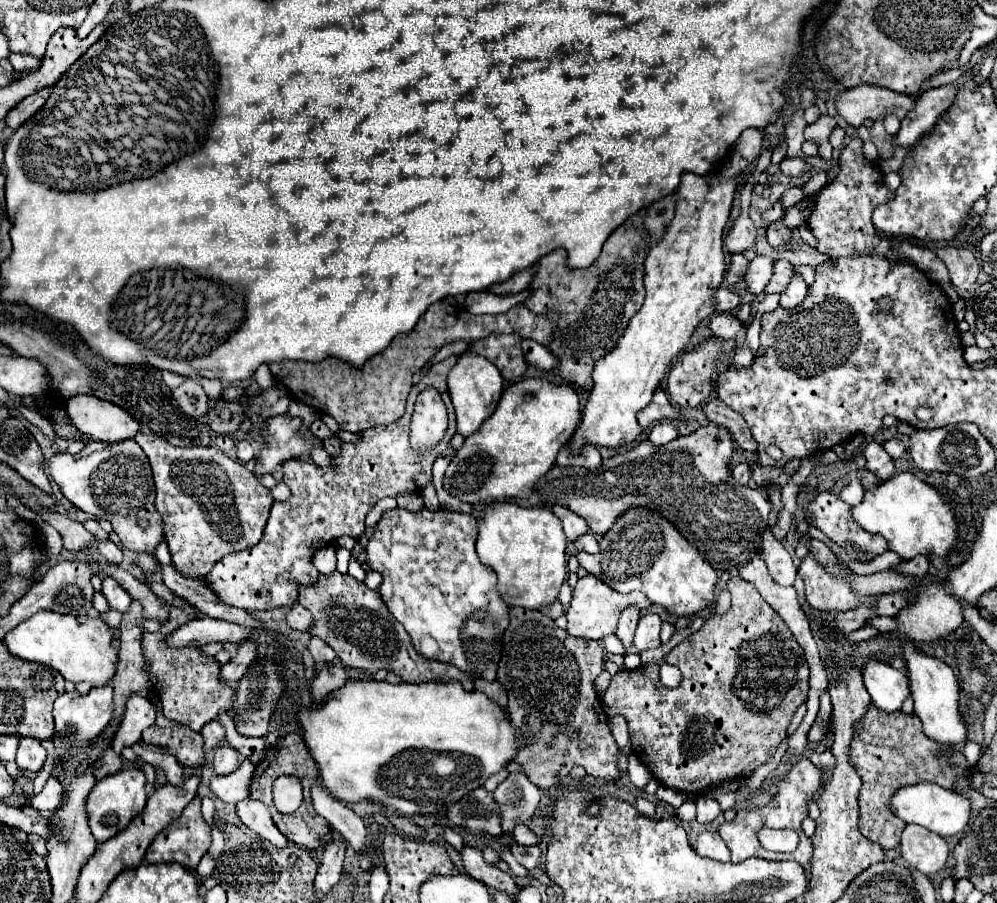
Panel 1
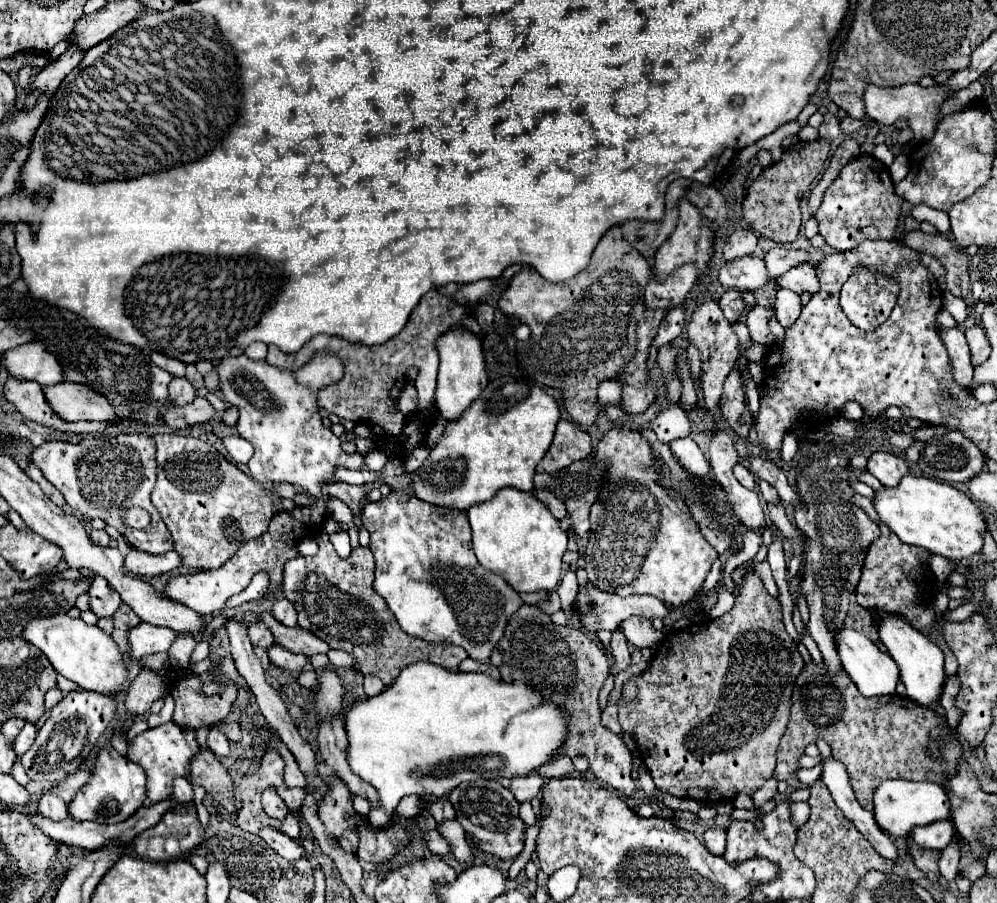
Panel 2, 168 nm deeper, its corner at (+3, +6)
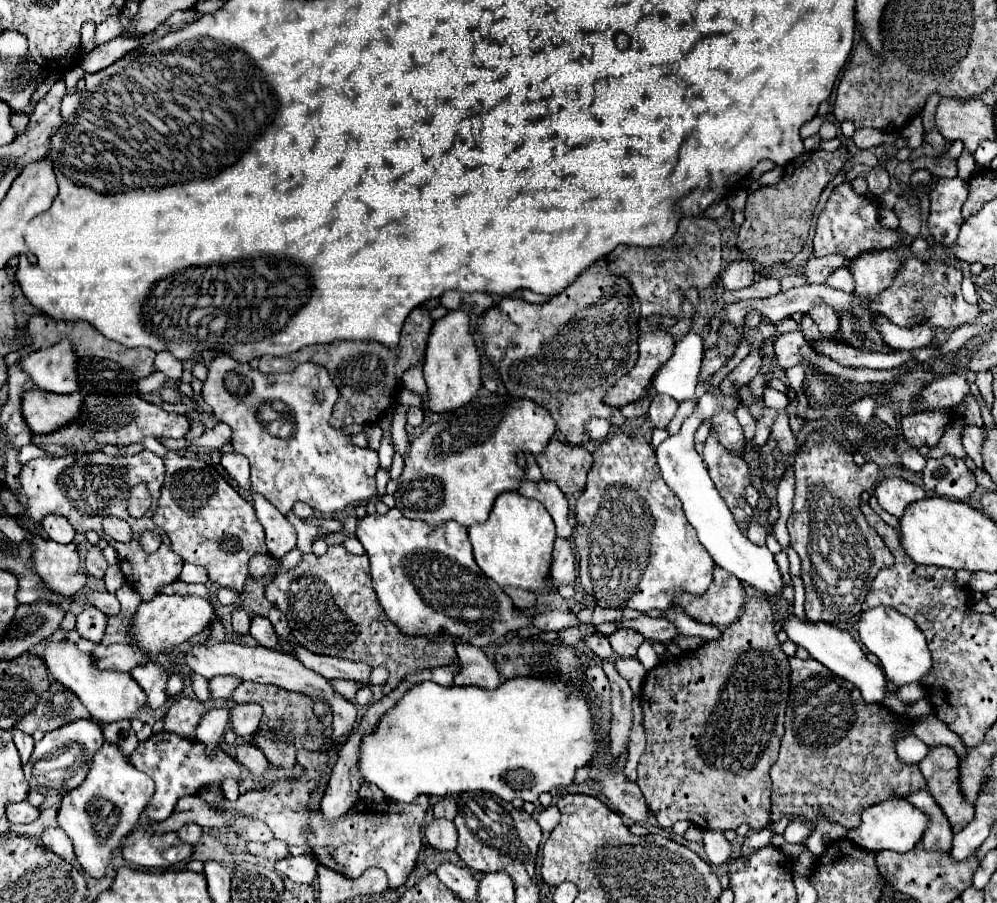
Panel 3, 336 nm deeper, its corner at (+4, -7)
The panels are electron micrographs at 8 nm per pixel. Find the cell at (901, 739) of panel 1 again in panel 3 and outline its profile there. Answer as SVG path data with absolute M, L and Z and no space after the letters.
M790 657L790 667L792 667L792 675L790 675L790 701L788 701L788 711L786 711L786 733L782 737L782 747L780 747L780 757L778 761L772 765L770 769L770 777L772 777L772 817L778 819L778 813L780 815L790 815L790 817L798 817L798 819L804 819L804 821L814 821L816 823L816 807L820 811L826 813L826 817L830 821L836 821L848 829L854 829L856 825L860 825L860 813L868 807L872 807L874 803L882 803L886 799L894 799L894 797L908 797L910 793L914 791L920 791L926 787L926 781L920 773L920 769L916 765L904 765L898 757L896 757L896 741L898 739L904 739L912 733L912 725L906 723L902 717L896 717L892 715L892 711L880 703L866 703L860 695L860 691L850 685L848 681L844 681L842 677L834 675L832 671L828 671L822 663L818 663L816 659L798 659L798 657Z

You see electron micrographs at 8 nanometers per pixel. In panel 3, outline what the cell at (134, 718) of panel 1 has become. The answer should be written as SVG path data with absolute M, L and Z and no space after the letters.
M150 661L148 665L136 667L130 673L134 677L134 681L144 689L144 693L148 695L148 709L156 711L160 707L166 705L168 691L166 691L166 681L168 681L168 673L164 671L164 667L156 661Z

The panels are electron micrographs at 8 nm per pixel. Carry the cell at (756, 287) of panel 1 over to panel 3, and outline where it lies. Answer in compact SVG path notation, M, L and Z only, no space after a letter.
M826 255L822 259L810 257L806 261L806 265L802 267L802 275L806 277L806 283L824 283L826 277L834 269L844 265L844 261L846 261L846 257L842 257L842 255Z

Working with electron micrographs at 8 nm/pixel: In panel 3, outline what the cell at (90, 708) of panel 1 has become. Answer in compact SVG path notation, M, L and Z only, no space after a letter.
M80 719L46 733L40 741L36 741L32 757L24 765L24 775L26 781L30 783L30 789L42 793L44 797L56 799L64 797L68 791L76 789L86 779L92 757L102 747L102 743L104 743L102 725L96 719Z

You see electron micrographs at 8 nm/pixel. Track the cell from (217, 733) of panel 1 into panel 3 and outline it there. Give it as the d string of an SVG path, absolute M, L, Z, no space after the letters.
M240 743L236 745L236 761L240 765L244 765L250 773L262 777L266 767L268 767L268 761L264 757L264 753L260 753L260 749L256 749L254 745L250 743Z

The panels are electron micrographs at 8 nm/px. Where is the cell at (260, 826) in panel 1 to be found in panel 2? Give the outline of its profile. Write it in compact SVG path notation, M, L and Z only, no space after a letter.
M261 828L259 836L269 844L269 848L273 848L279 856L283 856L289 862L295 862L305 856L305 848L297 840L285 836L273 828Z

